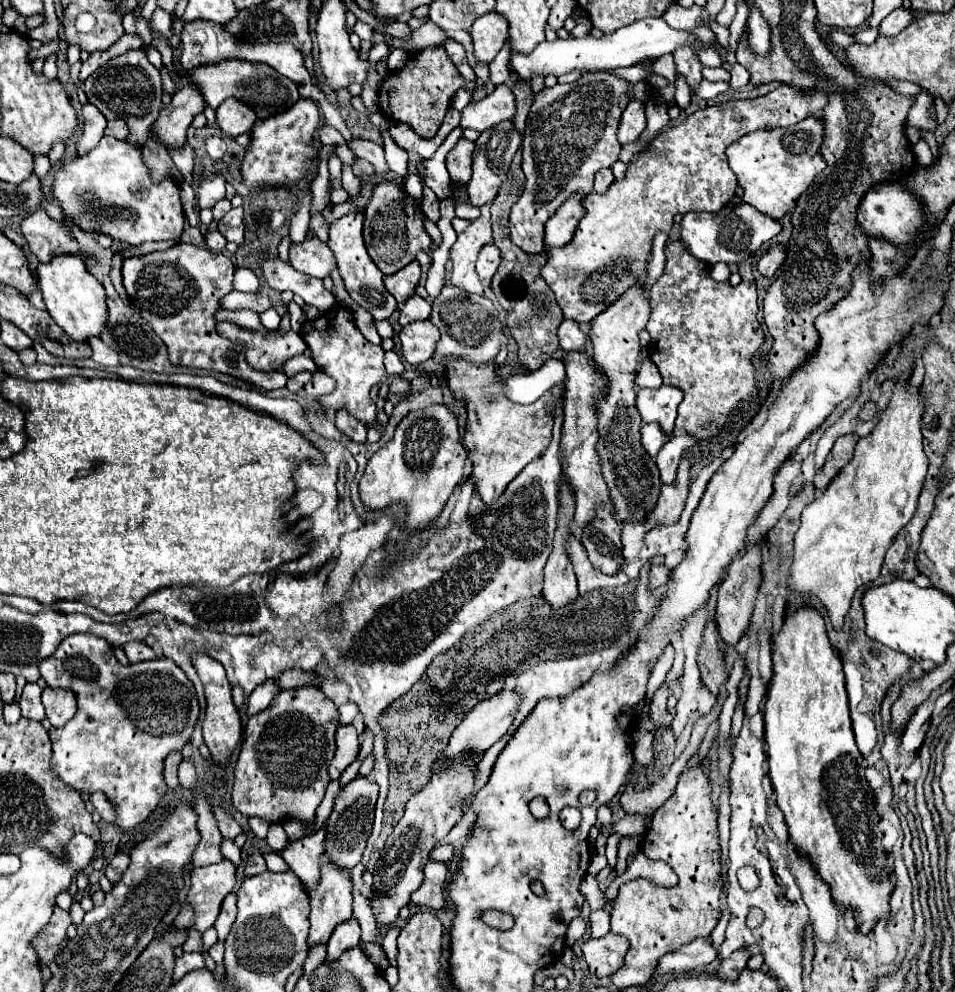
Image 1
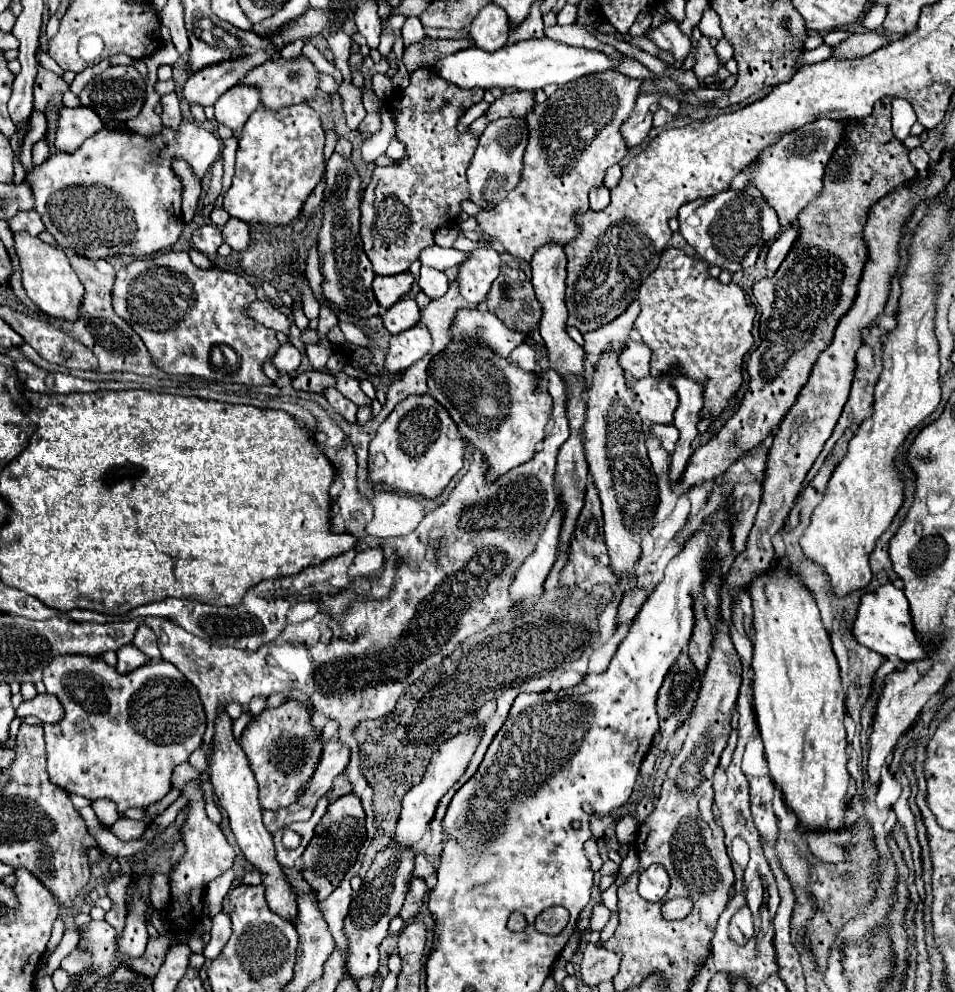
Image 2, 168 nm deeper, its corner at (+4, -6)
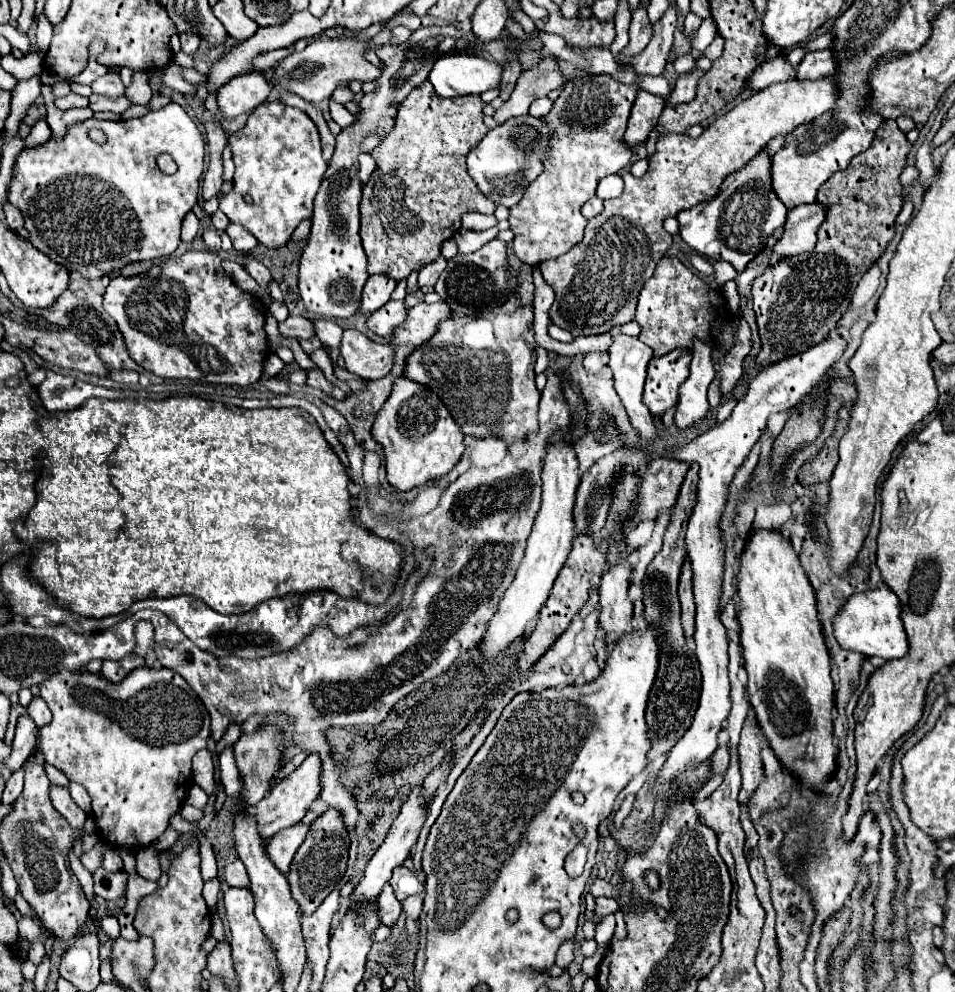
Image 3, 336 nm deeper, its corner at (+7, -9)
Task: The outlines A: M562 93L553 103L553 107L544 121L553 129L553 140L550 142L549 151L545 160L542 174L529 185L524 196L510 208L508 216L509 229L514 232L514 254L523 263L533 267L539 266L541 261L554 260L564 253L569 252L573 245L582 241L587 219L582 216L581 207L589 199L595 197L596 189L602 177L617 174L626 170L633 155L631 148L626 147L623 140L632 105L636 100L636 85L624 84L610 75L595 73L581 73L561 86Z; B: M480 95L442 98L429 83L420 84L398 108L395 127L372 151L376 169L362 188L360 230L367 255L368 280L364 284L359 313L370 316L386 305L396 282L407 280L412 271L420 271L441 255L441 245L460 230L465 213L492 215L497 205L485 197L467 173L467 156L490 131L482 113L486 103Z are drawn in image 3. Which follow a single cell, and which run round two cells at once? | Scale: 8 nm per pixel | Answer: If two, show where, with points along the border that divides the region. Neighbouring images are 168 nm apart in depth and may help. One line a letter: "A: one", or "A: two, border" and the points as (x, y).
A: one
B: two, border (369, 275), (375, 273), (385, 274), (396, 281)

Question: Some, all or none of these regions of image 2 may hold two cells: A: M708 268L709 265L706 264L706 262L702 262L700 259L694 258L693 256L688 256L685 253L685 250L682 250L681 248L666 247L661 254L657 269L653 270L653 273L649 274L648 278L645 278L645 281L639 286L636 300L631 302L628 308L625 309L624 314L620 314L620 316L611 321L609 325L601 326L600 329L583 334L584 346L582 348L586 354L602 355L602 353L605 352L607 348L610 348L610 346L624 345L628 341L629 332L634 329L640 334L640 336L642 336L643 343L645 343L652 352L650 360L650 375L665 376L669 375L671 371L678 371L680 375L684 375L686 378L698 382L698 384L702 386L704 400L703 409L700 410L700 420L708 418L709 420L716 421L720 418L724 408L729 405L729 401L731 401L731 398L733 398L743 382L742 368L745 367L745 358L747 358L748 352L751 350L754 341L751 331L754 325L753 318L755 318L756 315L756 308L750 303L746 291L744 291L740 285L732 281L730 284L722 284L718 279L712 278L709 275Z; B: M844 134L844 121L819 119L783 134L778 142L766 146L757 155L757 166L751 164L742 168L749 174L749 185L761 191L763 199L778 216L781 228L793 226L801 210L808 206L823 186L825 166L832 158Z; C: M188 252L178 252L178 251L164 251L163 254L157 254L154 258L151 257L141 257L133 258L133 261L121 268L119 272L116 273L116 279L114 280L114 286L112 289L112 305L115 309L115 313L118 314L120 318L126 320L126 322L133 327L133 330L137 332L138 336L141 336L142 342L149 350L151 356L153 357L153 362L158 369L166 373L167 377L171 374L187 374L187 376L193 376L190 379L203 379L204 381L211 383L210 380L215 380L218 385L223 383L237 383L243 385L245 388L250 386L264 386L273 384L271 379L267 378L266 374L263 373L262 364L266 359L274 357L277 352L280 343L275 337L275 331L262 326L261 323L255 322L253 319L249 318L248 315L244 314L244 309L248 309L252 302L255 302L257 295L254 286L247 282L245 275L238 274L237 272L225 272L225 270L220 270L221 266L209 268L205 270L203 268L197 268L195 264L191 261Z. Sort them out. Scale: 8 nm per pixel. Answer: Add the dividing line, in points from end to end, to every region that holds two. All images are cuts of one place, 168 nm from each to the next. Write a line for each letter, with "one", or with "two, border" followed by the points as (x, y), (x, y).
A: two, border (637, 298), (640, 308), (633, 322), (634, 328)
B: one
C: one

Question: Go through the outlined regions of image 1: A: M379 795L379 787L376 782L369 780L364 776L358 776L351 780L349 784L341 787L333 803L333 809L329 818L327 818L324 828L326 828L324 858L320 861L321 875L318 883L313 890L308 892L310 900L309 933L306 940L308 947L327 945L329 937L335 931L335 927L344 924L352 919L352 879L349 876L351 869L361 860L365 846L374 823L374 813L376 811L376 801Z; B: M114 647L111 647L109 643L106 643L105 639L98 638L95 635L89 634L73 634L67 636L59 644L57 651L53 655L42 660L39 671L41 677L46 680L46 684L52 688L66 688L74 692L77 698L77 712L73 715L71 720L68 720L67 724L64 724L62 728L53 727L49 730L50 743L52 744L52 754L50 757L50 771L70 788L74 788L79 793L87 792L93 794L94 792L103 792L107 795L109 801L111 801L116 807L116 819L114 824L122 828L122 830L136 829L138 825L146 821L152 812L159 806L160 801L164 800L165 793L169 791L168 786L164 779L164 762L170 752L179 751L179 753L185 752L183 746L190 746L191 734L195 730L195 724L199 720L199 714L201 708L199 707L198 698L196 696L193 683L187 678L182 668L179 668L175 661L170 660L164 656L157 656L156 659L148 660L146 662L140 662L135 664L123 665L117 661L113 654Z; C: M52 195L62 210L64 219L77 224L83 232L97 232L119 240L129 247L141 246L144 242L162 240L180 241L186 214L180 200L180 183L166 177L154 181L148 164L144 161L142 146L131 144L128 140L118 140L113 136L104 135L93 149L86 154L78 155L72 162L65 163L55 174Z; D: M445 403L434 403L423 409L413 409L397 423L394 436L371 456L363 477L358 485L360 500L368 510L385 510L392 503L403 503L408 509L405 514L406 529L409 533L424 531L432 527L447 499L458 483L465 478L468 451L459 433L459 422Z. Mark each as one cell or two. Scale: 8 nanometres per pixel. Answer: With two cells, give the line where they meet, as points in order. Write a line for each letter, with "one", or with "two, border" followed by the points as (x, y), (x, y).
A: two, border (324, 858), (339, 869), (348, 871)
B: one
C: one
D: one

